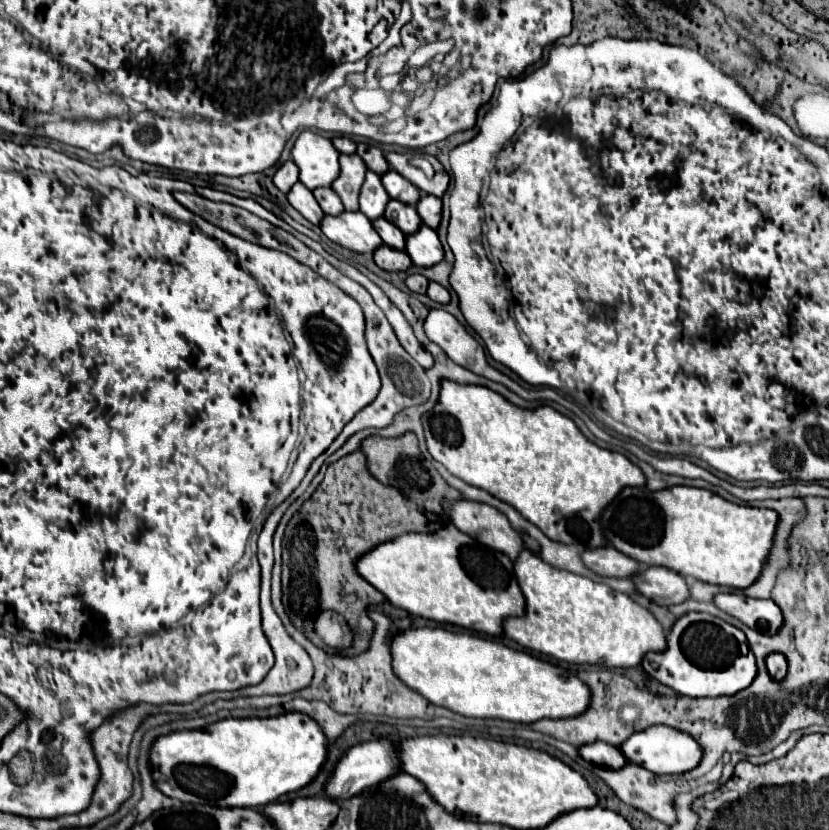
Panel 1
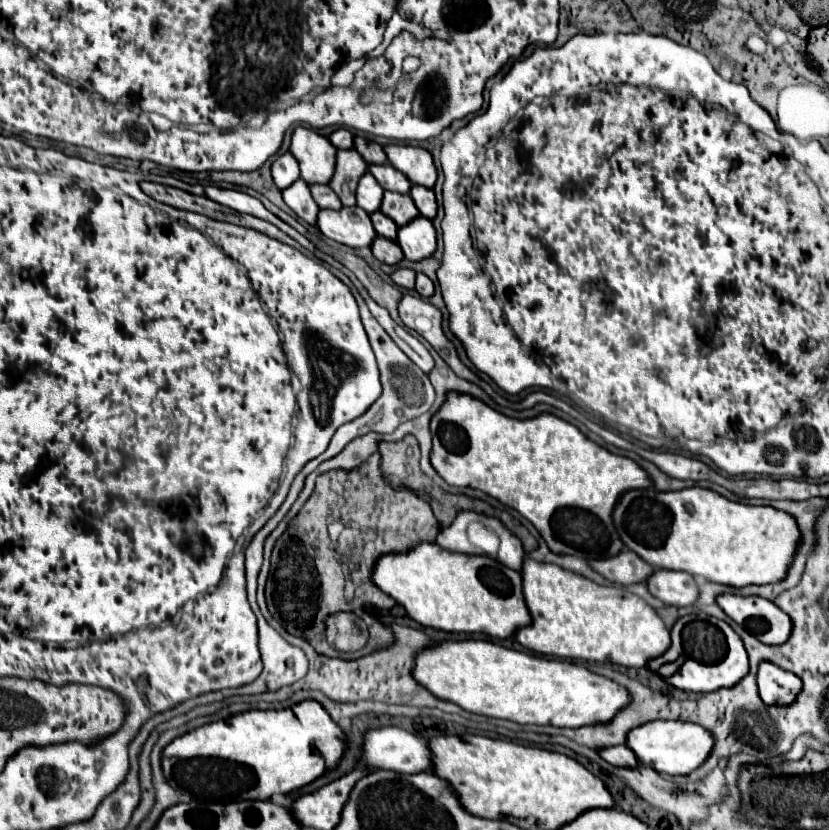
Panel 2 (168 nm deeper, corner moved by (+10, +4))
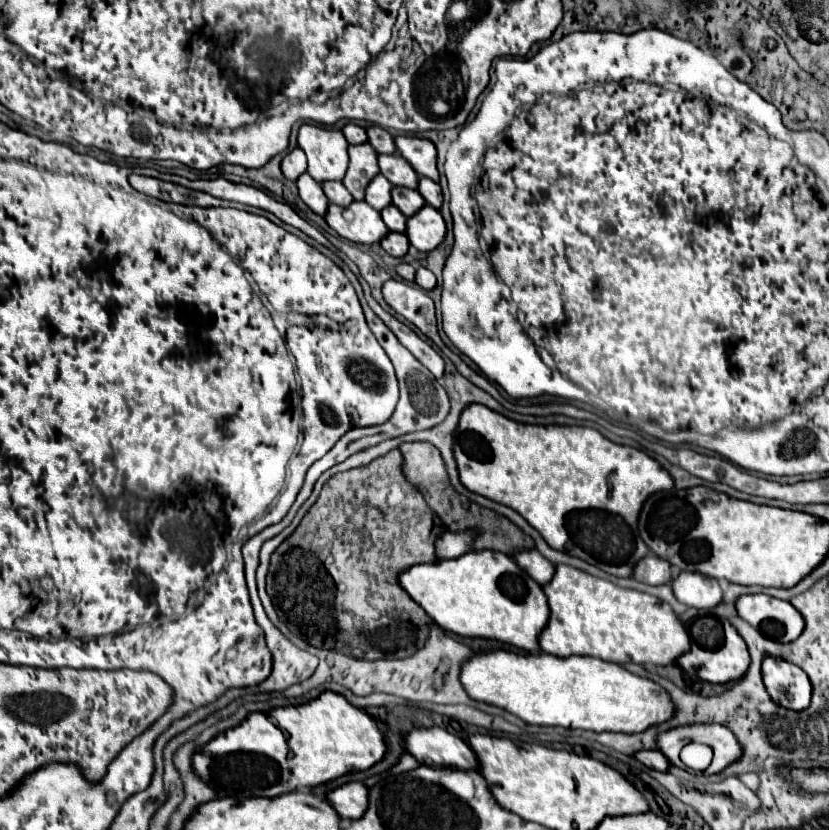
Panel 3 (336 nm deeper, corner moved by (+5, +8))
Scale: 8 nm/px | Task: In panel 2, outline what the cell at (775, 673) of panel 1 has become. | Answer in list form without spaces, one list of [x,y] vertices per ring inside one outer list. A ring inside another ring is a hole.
[[[762,662],[758,670],[758,688],[760,698],[766,704],[790,704],[800,692],[800,678],[784,672],[780,666],[772,662]]]

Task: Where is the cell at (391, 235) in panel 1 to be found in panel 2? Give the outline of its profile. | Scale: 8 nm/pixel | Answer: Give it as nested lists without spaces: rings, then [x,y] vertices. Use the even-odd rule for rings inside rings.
[[[372,212],[370,218],[372,218],[374,230],[378,232],[378,236],[384,236],[384,238],[388,238],[388,240],[396,240],[398,226],[396,226],[388,216],[384,216],[382,212]]]

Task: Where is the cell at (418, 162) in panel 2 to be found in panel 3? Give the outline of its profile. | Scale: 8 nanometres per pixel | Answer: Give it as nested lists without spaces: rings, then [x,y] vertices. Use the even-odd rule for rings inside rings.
[[[397,136],[395,144],[399,154],[413,166],[413,170],[425,178],[431,178],[433,182],[439,182],[437,150],[433,142],[415,136]]]

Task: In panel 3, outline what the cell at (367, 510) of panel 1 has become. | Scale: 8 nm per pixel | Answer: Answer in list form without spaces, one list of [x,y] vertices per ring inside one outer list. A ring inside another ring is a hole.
[[[391,450],[367,466],[331,476],[295,532],[271,554],[267,594],[281,622],[307,644],[367,660],[407,658],[425,646],[433,620],[399,586],[399,574],[415,564],[437,562],[433,510],[421,492],[405,480],[401,466],[403,454]],[[393,480],[405,486],[407,498],[403,510],[393,510],[383,502],[383,488]]]

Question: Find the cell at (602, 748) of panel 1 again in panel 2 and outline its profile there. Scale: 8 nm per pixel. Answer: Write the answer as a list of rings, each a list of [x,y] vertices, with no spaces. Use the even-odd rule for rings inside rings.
[[[612,746],[612,748],[604,748],[600,750],[600,756],[612,764],[612,766],[626,766],[626,768],[634,768],[638,764],[638,760],[634,758],[634,752],[626,746]]]

